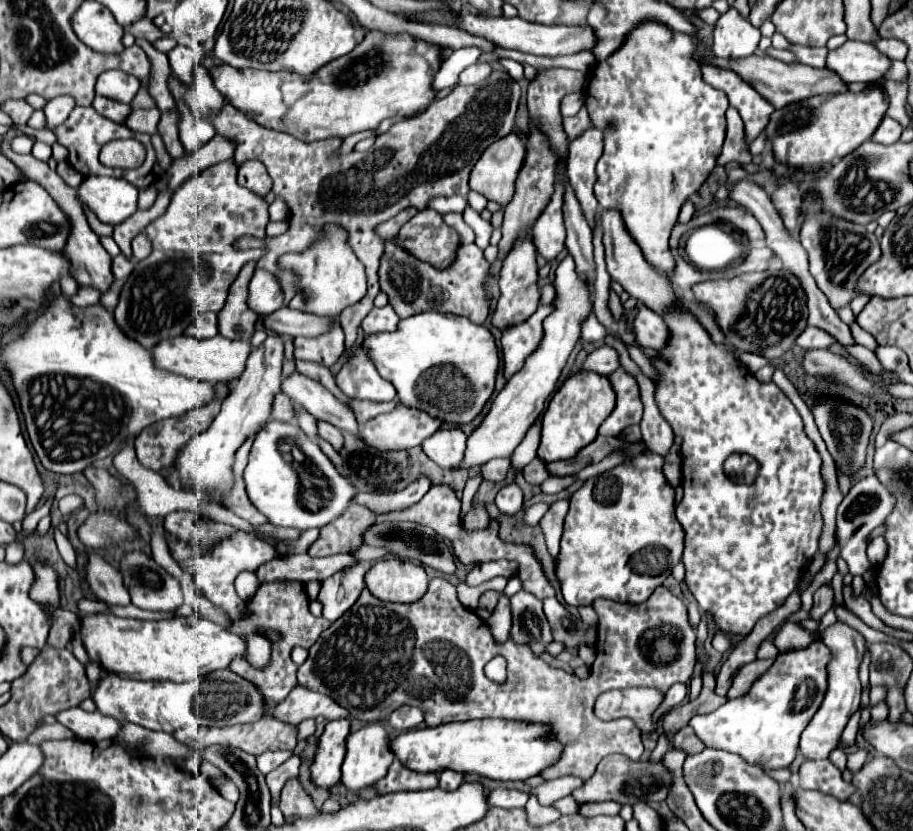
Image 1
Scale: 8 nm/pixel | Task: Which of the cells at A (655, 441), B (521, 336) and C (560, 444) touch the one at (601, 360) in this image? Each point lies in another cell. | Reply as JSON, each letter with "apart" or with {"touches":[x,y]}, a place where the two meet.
{"A":{"touches":[617,352]},"B":"apart","C":{"touches":[594,371]}}

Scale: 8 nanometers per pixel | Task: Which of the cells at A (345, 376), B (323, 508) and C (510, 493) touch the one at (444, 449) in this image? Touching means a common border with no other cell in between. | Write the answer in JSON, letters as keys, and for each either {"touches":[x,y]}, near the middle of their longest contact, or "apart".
{"A":"apart","B":"apart","C":"apart"}

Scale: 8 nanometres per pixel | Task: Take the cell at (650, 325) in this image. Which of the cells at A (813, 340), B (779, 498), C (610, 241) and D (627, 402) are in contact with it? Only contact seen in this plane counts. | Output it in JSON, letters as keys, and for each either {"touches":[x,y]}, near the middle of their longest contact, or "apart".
{"A":"apart","B":{"touches":[668,332]},"C":{"touches":[649,307]},"D":"apart"}

